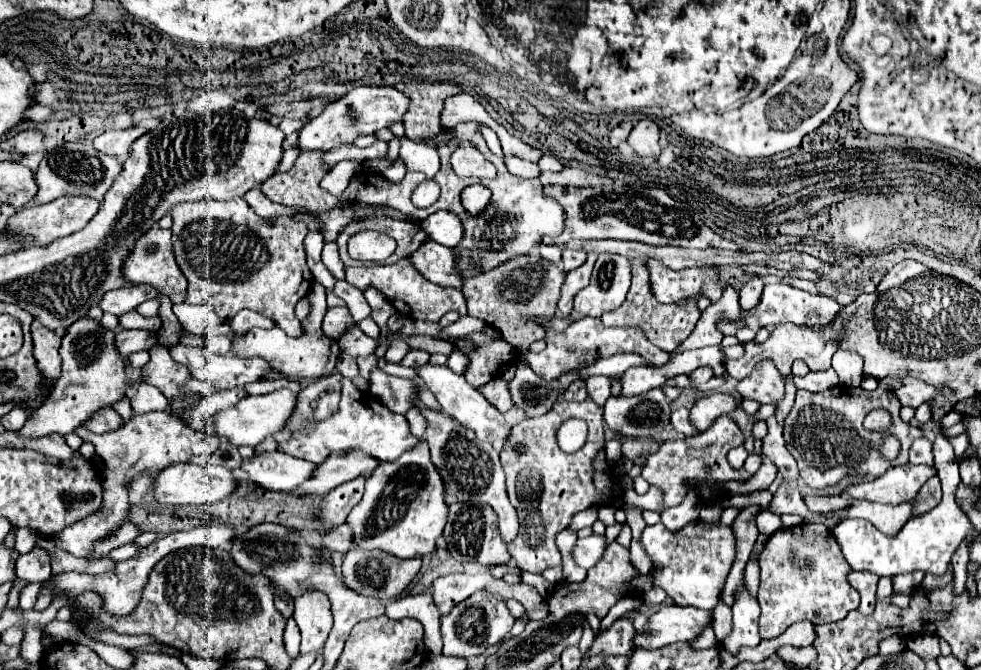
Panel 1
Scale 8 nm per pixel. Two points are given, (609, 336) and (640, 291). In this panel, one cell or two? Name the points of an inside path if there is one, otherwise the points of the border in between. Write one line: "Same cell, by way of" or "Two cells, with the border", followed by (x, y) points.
Two cells, with the border (600, 318), (605, 327), (639, 326), (639, 328), (644, 330), (650, 343), (662, 349), (663, 352), (670, 354)

